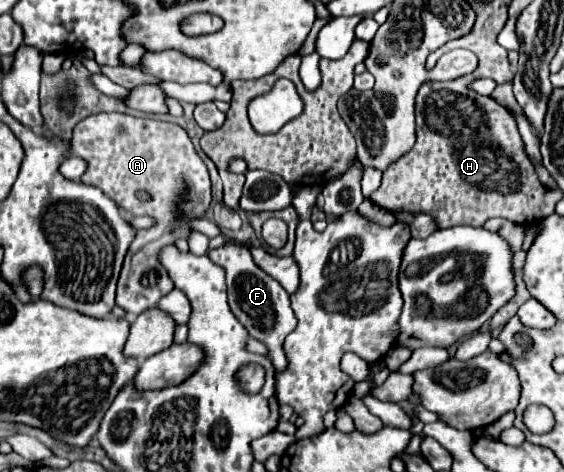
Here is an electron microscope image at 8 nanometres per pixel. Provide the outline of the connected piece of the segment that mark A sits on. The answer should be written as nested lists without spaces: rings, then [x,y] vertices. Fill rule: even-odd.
[[[99,112],[81,120],[73,130],[71,148],[71,156],[79,156],[89,164],[81,182],[101,188],[105,196],[133,216],[153,216],[157,220],[157,226],[151,230],[137,232],[117,284],[117,306],[131,316],[139,316],[147,308],[157,306],[159,300],[173,290],[173,282],[159,264],[157,254],[177,238],[187,238],[191,232],[187,222],[191,218],[201,218],[209,208],[209,172],[181,126],[121,112]],[[137,190],[147,190],[153,200],[141,202],[135,196]]]

